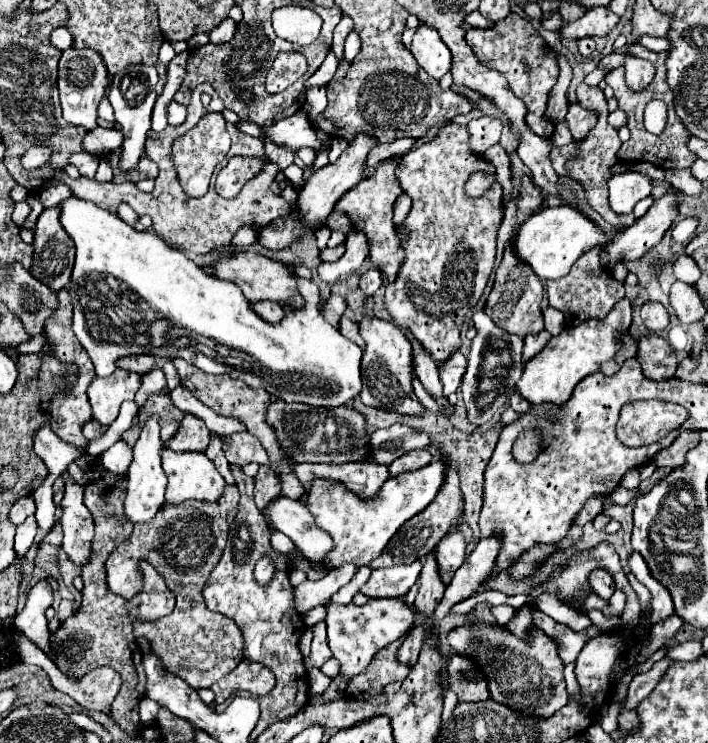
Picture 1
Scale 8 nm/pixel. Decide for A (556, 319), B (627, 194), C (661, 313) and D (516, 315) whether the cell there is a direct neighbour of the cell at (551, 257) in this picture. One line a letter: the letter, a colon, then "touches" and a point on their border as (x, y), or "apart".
A: apart
B: apart
C: apart
D: touches (525, 262)

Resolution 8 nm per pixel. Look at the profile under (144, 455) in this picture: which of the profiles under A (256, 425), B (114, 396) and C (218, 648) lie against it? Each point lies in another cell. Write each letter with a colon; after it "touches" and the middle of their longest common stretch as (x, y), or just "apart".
A: apart
B: apart
C: touches (151, 518)

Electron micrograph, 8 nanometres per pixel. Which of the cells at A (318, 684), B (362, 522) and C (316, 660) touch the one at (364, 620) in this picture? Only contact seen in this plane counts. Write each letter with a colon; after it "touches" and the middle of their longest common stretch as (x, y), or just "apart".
A: touches (321, 694)
B: apart
C: touches (327, 640)

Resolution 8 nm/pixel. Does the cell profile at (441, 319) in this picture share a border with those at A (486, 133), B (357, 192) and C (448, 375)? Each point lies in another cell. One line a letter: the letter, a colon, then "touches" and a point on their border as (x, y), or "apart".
A: touches (469, 143)
B: touches (403, 256)
C: touches (449, 358)

